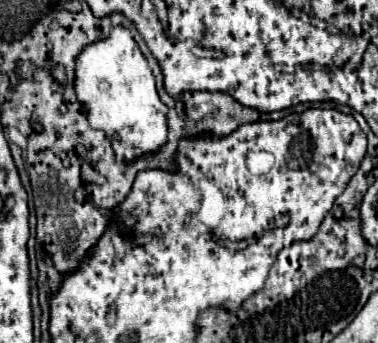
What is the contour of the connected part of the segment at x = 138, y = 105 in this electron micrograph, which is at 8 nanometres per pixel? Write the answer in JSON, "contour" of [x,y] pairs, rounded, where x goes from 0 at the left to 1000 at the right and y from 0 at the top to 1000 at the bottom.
{"contour":[[[299,76],[294,99],[272,117],[230,128],[198,169],[198,268],[204,292],[230,321],[230,350],[241,373],[272,379],[278,397],[294,408],[304,461],[315,472],[357,472],[373,455],[410,449],[442,420],[442,327],[447,315],[421,292],[410,222],[373,157],[362,122],[352,117],[347,93],[331,76]]]}

